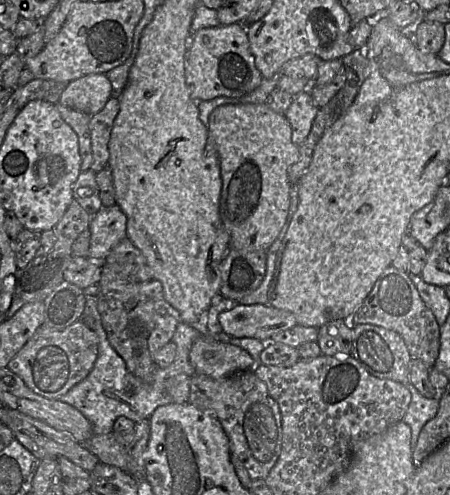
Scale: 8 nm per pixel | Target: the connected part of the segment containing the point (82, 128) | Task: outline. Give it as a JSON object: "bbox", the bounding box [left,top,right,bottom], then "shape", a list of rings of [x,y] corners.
{"bbox":[55,102,93,171],"shape":[[[60,102],[55,105],[63,120],[78,136],[79,152],[81,156],[81,171],[90,170],[93,162],[91,131],[89,127],[92,115],[68,108]]]}

